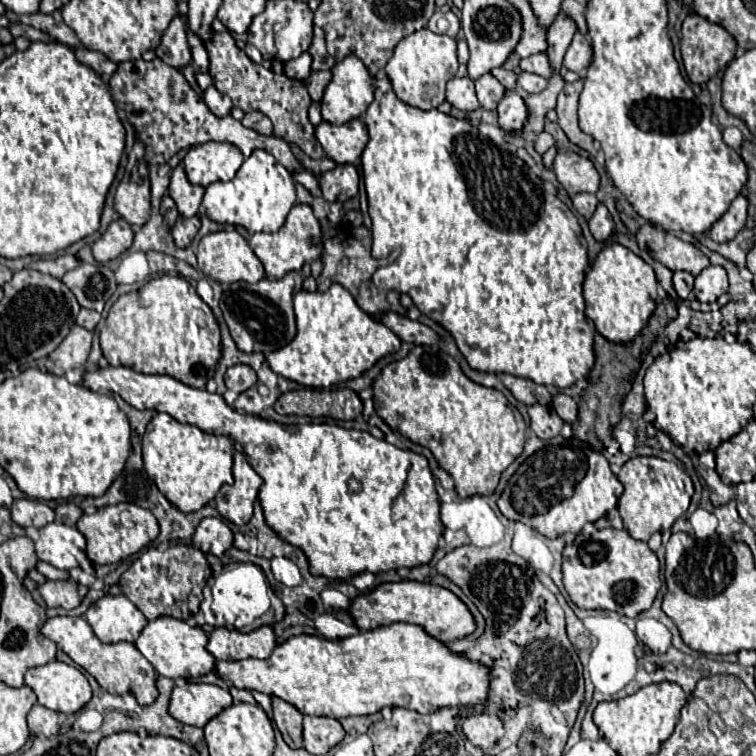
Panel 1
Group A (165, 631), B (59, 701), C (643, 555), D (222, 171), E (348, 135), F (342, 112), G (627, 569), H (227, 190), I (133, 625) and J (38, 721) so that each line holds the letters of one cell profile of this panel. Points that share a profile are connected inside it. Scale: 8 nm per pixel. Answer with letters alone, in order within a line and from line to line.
A
B
C G
D
E
F
H
I
J

